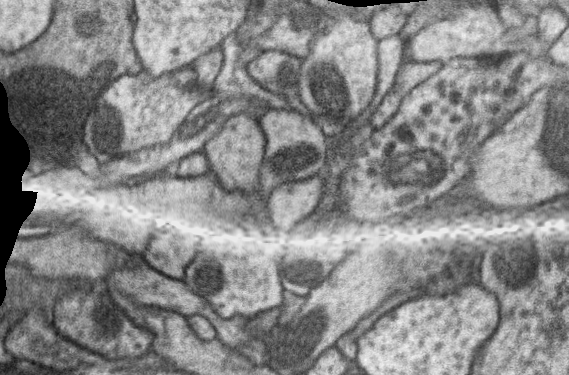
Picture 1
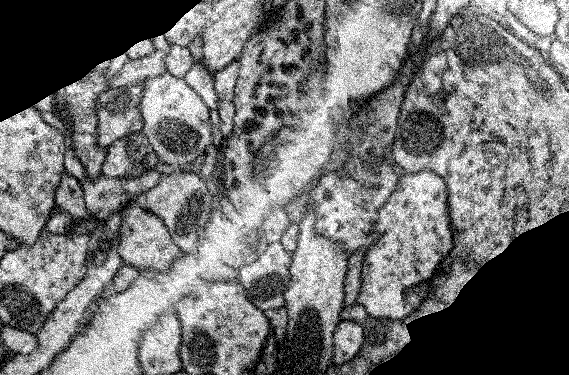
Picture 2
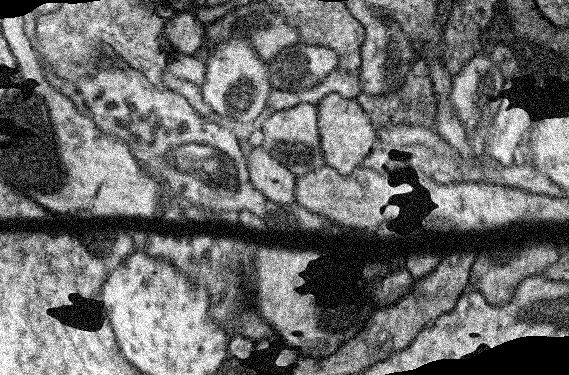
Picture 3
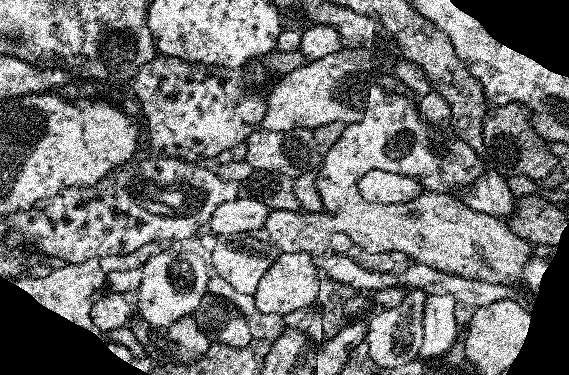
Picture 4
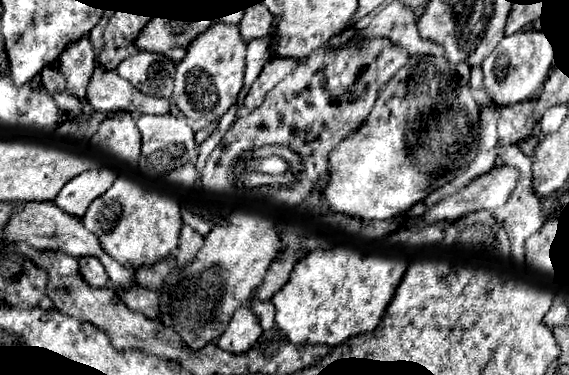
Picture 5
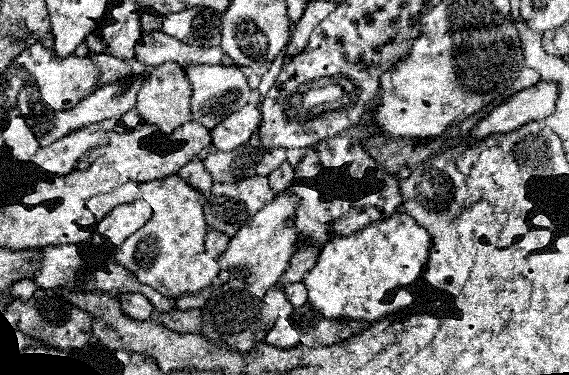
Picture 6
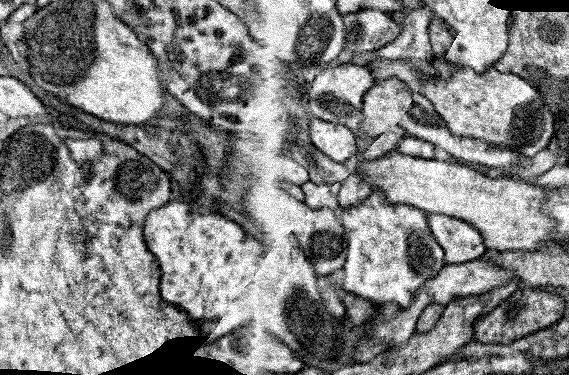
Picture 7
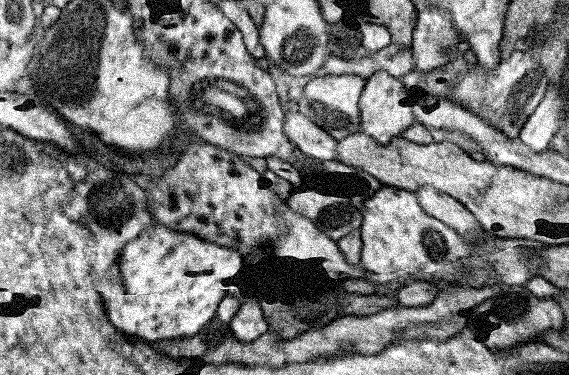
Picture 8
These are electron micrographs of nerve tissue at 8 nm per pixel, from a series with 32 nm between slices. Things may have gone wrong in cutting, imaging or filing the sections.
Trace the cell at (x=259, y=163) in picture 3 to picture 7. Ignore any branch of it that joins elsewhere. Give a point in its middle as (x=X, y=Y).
(x=336, y=143)

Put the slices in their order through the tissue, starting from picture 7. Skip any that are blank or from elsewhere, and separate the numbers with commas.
7, 1, 2, 5, 6, 8, 4, 3

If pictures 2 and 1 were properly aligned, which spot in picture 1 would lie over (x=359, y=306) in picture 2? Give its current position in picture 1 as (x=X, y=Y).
(x=355, y=347)

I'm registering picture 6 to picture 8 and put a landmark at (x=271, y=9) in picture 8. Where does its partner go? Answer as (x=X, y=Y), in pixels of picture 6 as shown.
(x=280, y=7)

